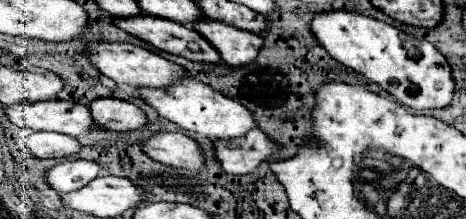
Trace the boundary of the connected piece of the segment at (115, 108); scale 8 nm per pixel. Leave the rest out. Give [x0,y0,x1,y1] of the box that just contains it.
[89,98,149,130]

